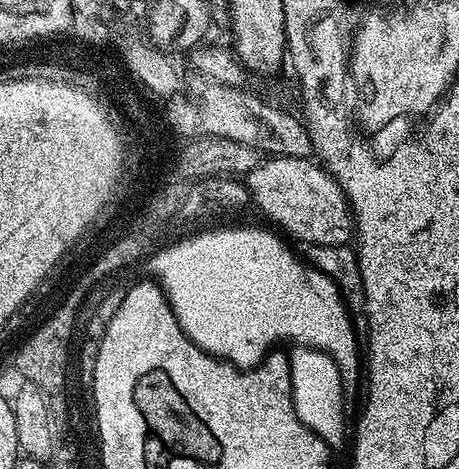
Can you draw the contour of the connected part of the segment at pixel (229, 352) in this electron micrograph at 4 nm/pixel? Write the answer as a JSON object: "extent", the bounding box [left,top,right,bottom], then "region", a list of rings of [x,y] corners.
{"extent":[176,227,356,394],"region":[[[245,227],[237,233],[209,234],[210,252],[196,252],[196,258],[180,258],[180,262],[186,262],[186,270],[194,270],[196,262],[196,294],[190,298],[190,302],[180,306],[176,314],[178,324],[194,345],[241,368],[259,367],[256,365],[275,342],[289,344],[294,337],[328,347],[340,362],[348,394],[352,394],[356,382],[356,353],[352,335],[356,330],[350,328],[348,322],[353,315],[344,305],[344,298],[334,280],[314,268],[309,269],[305,259],[296,258],[295,252],[287,246],[289,243],[279,233],[271,232],[276,233],[268,228],[252,233]]]}

